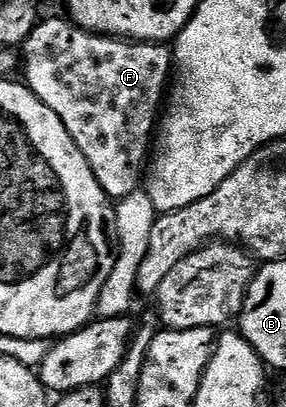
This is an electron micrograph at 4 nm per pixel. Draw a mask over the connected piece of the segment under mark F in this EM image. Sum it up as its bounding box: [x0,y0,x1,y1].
[20,18,172,201]

